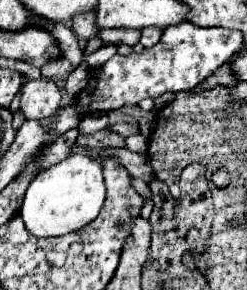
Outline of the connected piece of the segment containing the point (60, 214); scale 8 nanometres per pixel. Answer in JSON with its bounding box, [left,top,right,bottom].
[20,154,104,238]

